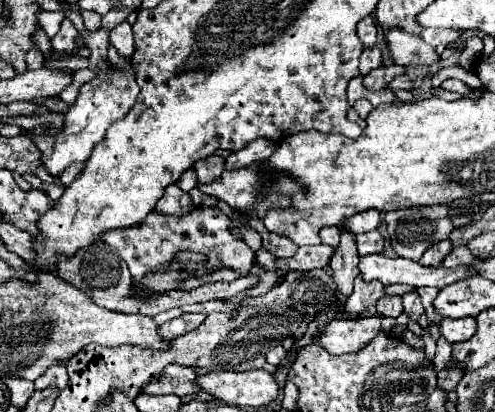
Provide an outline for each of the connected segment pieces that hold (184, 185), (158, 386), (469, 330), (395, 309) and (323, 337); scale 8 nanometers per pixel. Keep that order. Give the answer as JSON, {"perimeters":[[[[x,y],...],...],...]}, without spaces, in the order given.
{"perimeters":[[[[190,168],[190,170],[186,170],[184,172],[184,176],[176,182],[182,190],[186,190],[186,192],[190,192],[196,184],[198,184],[198,180],[196,180],[196,172],[194,172],[194,168]]],[[[169,364],[162,370],[158,378],[154,378],[148,386],[142,388],[146,394],[176,394],[186,396],[192,392],[198,392],[200,386],[194,384],[196,370],[192,367]]],[[[444,318],[440,324],[440,332],[448,342],[464,342],[476,332],[476,318]]],[[[386,294],[376,302],[376,308],[378,308],[380,316],[396,318],[402,312],[402,300],[400,300],[400,296],[388,296]]],[[[348,318],[330,320],[318,332],[314,342],[322,344],[330,354],[350,354],[364,348],[372,338],[380,334],[380,318]]]]}

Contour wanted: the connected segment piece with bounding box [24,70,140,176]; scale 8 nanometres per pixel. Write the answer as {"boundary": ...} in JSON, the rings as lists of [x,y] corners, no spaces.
{"boundary":[[[114,70],[110,76],[100,74],[94,80],[80,86],[76,102],[68,106],[68,110],[64,112],[64,126],[58,134],[48,134],[48,132],[34,134],[24,130],[24,136],[30,136],[32,142],[38,146],[38,150],[42,152],[42,166],[52,176],[60,176],[64,168],[68,168],[72,162],[86,162],[90,158],[94,146],[104,140],[106,130],[116,120],[124,118],[130,112],[138,92],[140,88],[132,74],[122,74],[118,70]]]}

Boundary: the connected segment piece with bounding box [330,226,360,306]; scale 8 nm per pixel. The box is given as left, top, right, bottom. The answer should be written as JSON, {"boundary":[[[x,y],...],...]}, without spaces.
{"boundary":[[[340,226],[340,244],[338,248],[334,248],[334,254],[330,260],[330,268],[334,270],[334,280],[342,294],[340,306],[344,306],[346,298],[352,292],[354,278],[358,276],[358,262],[360,262],[360,256],[356,250],[356,234]]]}

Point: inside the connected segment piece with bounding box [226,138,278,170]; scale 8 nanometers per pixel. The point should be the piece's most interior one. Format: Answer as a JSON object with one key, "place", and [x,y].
{"place":[260,149]}

